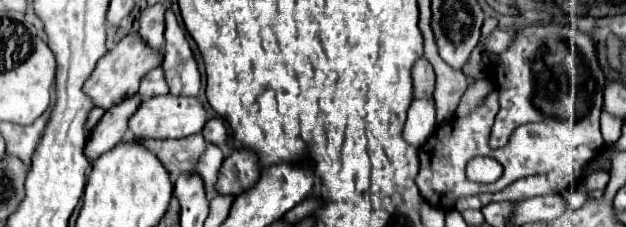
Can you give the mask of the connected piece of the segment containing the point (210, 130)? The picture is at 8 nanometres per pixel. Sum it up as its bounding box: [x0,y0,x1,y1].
[203,117,229,147]

